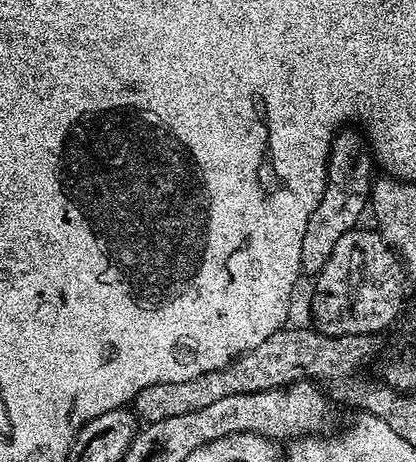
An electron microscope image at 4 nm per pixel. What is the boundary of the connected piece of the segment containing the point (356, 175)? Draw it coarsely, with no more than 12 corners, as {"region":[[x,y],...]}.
{"region":[[354,127],[326,160],[324,195],[300,243],[317,275],[370,203],[372,150]]}

